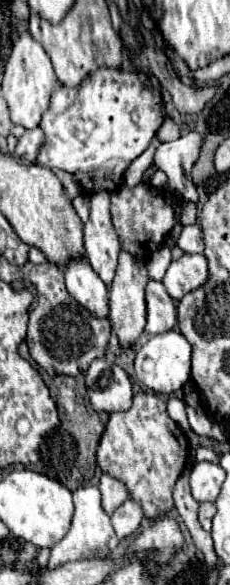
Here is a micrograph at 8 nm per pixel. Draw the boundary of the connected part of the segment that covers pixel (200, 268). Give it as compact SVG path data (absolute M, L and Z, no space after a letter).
M185 253L183 257L171 261L163 277L163 285L167 287L167 293L173 299L181 299L185 293L205 285L207 277L209 277L207 257Z

